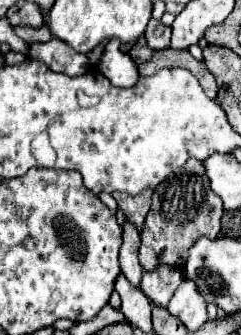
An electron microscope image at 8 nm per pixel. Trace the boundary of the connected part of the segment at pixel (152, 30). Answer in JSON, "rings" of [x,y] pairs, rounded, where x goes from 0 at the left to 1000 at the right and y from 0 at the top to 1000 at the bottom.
{"rings":[[[627,54],[618,72],[610,72],[610,90],[602,90],[602,113],[610,113],[618,137],[635,137],[643,149],[701,143],[701,125],[710,125],[710,78],[685,78],[668,60]]]}

